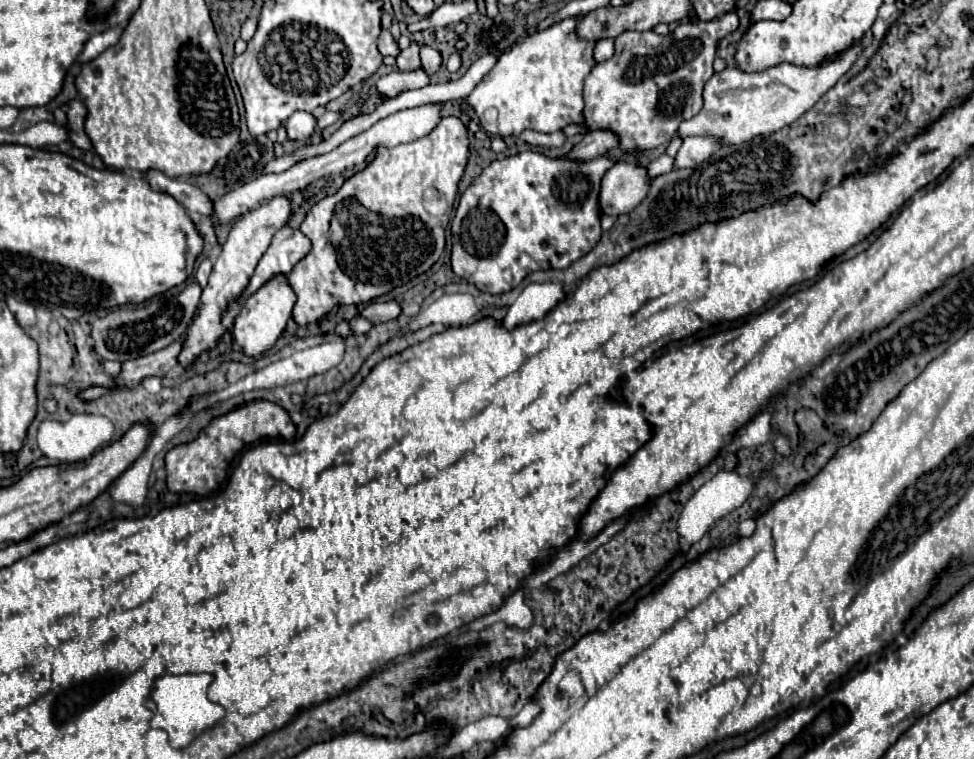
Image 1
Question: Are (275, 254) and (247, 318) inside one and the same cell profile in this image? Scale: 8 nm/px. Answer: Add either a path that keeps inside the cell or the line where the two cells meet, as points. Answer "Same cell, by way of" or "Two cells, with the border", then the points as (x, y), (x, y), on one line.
Two cells, with the border (243, 298), (259, 291), (260, 287), (264, 286), (264, 283), (275, 278), (277, 274), (288, 274)

